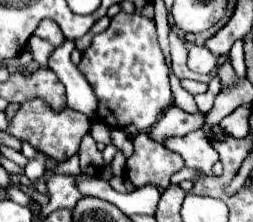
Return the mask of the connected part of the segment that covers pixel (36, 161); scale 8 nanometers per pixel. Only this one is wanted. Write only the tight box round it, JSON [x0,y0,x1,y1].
[21,142,47,196]

